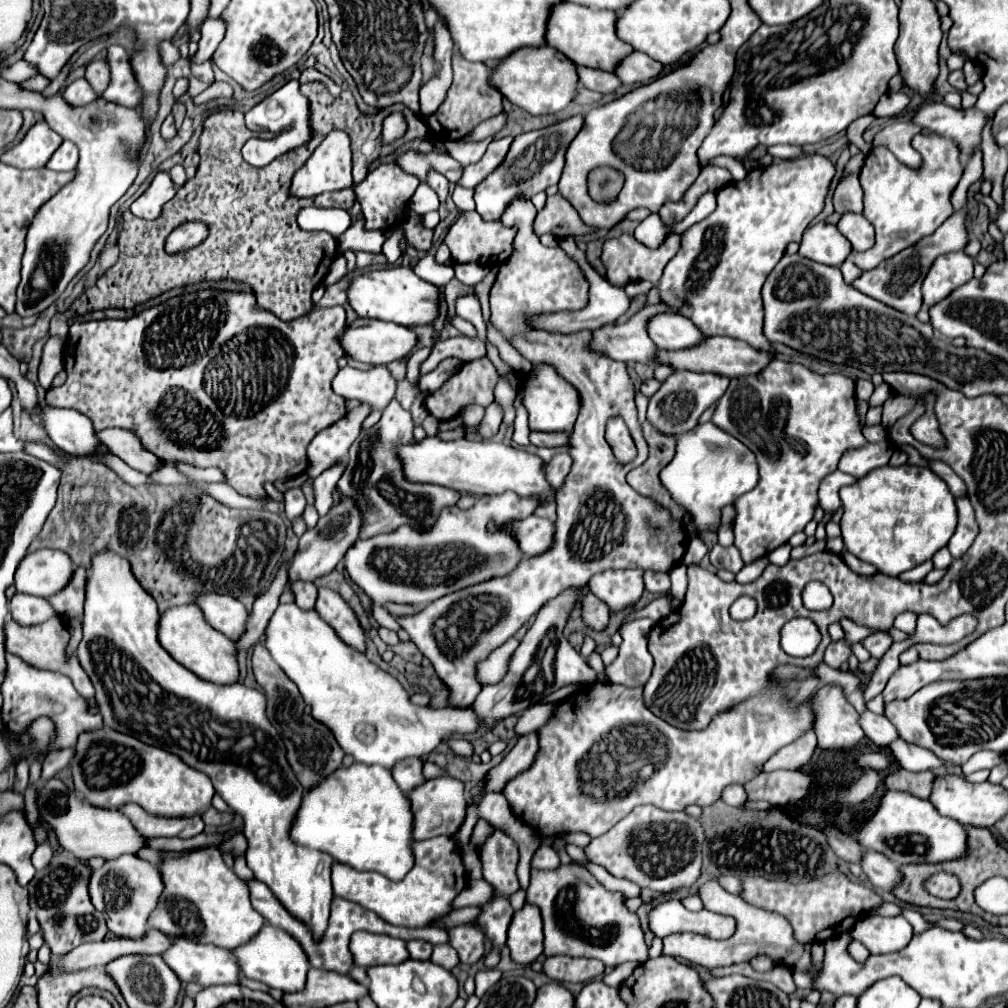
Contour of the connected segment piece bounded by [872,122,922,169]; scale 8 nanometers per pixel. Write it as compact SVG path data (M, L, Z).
M894 122L884 126L872 140L872 146L886 146L900 162L911 168L919 168L922 157L911 146L912 136L920 132L920 126L912 122Z

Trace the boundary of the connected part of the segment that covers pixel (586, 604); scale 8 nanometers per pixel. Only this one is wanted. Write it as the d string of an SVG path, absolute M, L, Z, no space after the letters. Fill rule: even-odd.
M584 588L584 596L582 596L582 610L584 610L584 622L588 628L592 630L604 630L608 624L608 606L594 598L592 592L588 588Z

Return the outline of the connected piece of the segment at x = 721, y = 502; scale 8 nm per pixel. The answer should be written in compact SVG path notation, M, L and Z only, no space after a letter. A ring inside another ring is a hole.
M706 422L678 436L676 456L660 472L660 480L704 532L716 532L720 526L720 510L758 484L758 466L754 454L740 440Z

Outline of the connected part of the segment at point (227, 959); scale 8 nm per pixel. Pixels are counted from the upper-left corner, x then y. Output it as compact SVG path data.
M170 936L172 944L166 952L162 952L162 960L176 972L182 982L198 982L200 986L212 984L236 984L240 978L240 970L236 968L236 960L228 954L226 948L216 948L214 944L196 944L194 940L186 940L180 936Z

